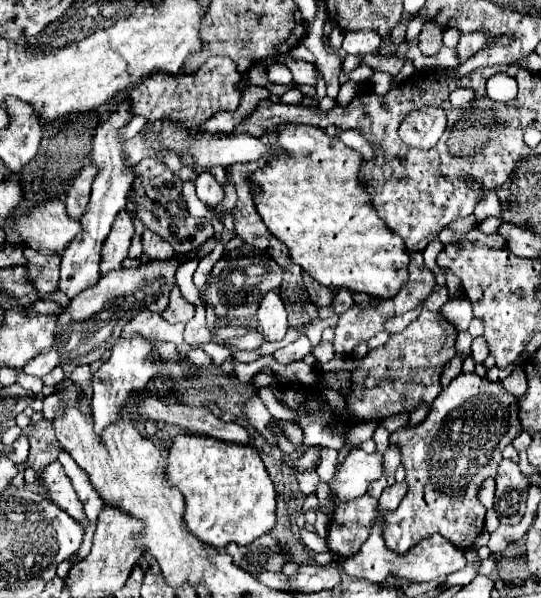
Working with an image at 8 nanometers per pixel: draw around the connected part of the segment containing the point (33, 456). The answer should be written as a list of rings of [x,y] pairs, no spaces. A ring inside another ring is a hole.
[[[40,420],[32,434],[29,436],[30,450],[28,460],[24,466],[36,470],[36,486],[44,486],[42,470],[58,460],[58,452],[62,452],[60,442],[54,436],[54,422],[52,420]]]

